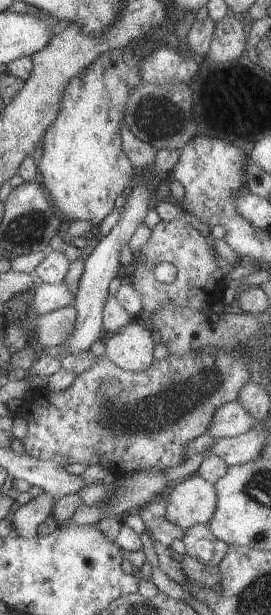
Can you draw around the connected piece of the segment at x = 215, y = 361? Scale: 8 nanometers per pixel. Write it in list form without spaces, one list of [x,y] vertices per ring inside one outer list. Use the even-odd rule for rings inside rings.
[[[205,348],[205,350],[199,350],[195,354],[185,354],[185,356],[175,357],[175,354],[167,356],[164,360],[155,360],[147,370],[141,370],[141,372],[130,372],[119,368],[115,364],[112,364],[104,355],[97,357],[95,366],[91,366],[87,372],[83,372],[77,378],[75,382],[71,384],[66,390],[62,392],[51,392],[49,388],[35,389],[29,396],[25,395],[23,403],[18,411],[19,417],[23,417],[27,424],[27,434],[24,438],[21,438],[23,442],[25,453],[33,456],[37,459],[42,459],[49,462],[55,462],[58,466],[65,467],[66,465],[82,464],[89,468],[90,466],[98,465],[110,470],[115,476],[118,475],[129,475],[131,472],[136,470],[146,470],[147,468],[161,468],[168,469],[177,467],[179,464],[185,462],[185,448],[189,446],[191,440],[201,437],[208,433],[209,424],[213,424],[213,418],[225,404],[234,402],[239,396],[239,392],[249,383],[249,376],[251,376],[251,368],[243,358],[243,352],[239,350],[229,350],[229,352],[221,352],[219,348],[217,350],[211,350],[211,348]],[[105,380],[119,380],[121,382],[121,394],[109,404],[109,406],[103,406],[101,404],[101,398],[97,396],[97,388],[101,382]]]

